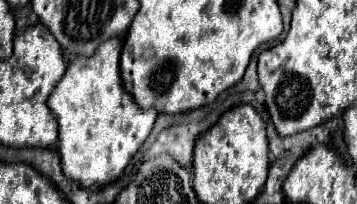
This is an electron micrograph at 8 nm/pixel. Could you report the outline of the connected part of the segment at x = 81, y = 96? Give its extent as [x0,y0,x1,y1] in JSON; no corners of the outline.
[48,38,158,186]

